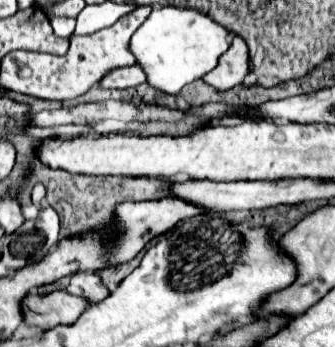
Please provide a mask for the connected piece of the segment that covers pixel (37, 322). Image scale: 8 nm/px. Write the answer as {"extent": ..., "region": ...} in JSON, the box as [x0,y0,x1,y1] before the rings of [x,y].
{"extent":[23,290,87,330],"region":[[[55,290],[47,296],[29,292],[23,298],[23,320],[27,326],[51,330],[59,324],[73,324],[85,308],[87,302],[83,298],[71,296],[65,290]]]}

